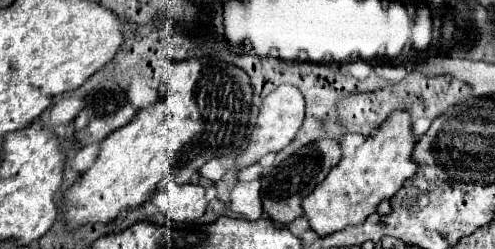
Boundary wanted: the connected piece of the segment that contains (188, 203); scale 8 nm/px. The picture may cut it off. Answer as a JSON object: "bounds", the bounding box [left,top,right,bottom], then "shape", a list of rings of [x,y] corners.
{"bounds":[151,183,207,222],"shape":[[[169,183],[165,189],[153,195],[151,203],[170,220],[193,222],[205,213],[207,195],[203,185]]]}

